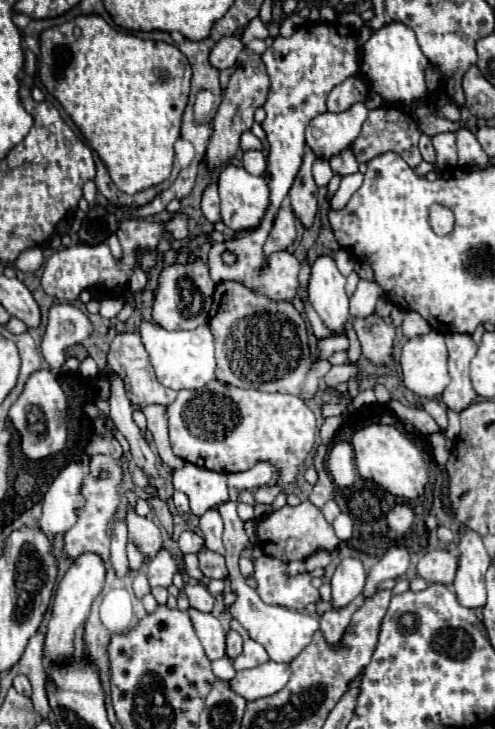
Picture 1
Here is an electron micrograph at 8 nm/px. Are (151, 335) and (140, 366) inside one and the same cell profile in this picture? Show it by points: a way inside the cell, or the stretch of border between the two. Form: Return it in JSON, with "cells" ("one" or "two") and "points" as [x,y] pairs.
{"cells":"two","points":[[139,332],[157,380],[164,387],[169,387],[177,392]]}

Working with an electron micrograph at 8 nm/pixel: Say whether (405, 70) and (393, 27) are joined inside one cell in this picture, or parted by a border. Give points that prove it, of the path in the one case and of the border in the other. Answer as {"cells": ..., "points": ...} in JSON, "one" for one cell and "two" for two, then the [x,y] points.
{"cells":"one","points":[[398,49]]}

